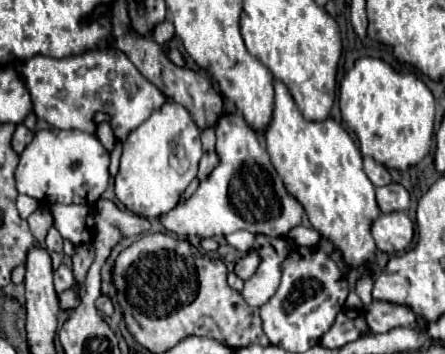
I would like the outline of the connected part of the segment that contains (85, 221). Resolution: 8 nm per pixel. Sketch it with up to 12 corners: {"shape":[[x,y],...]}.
{"shape":[[49,205],[55,229],[75,247],[95,237],[93,209]]}

